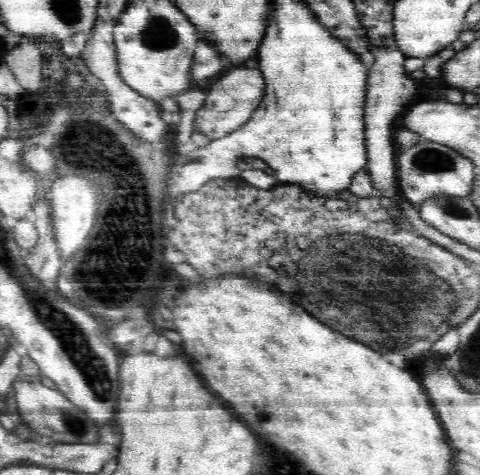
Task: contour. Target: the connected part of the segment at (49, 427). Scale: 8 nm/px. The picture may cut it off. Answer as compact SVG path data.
M18 381L13 383L12 403L21 422L26 423L35 434L54 443L96 444L100 442L100 427L88 418L68 397L58 389L50 389L37 382Z

